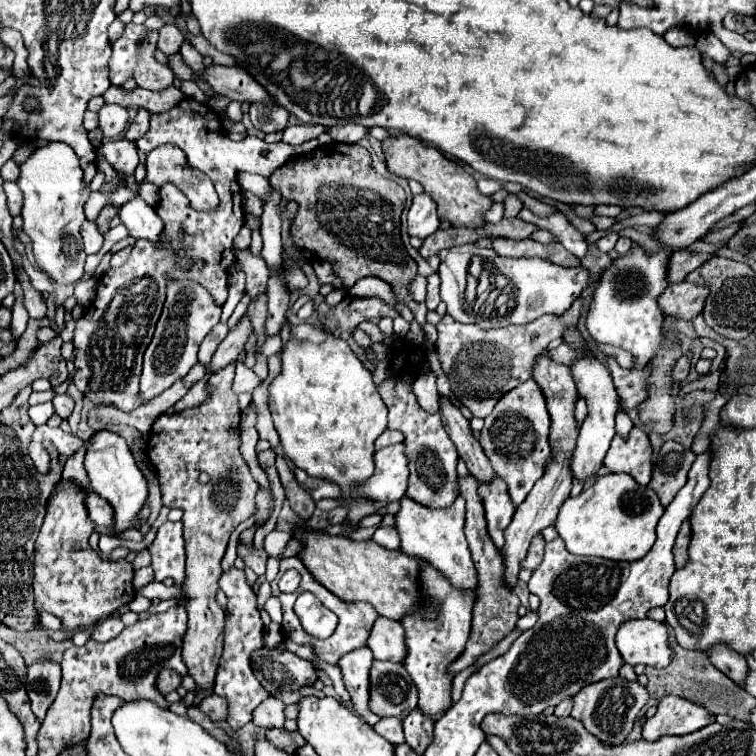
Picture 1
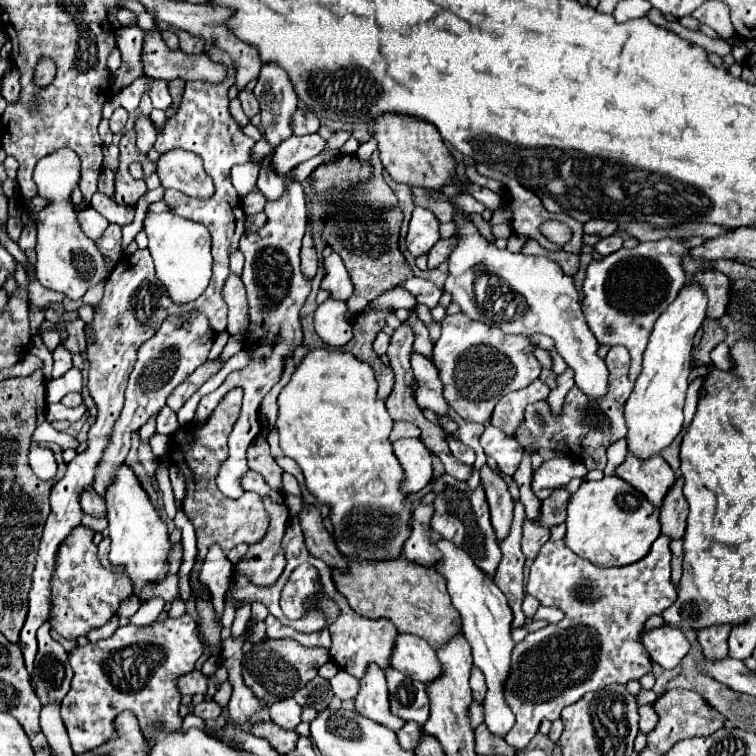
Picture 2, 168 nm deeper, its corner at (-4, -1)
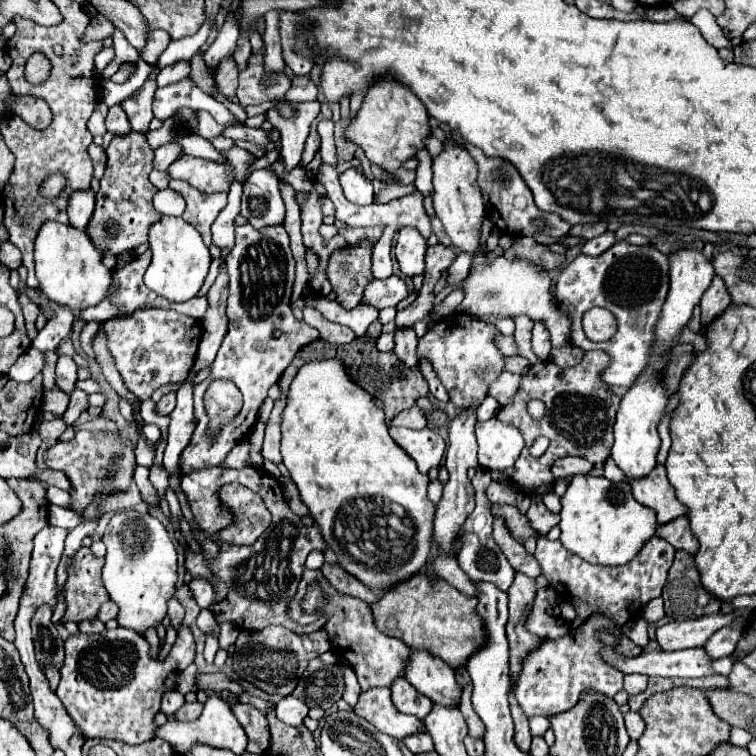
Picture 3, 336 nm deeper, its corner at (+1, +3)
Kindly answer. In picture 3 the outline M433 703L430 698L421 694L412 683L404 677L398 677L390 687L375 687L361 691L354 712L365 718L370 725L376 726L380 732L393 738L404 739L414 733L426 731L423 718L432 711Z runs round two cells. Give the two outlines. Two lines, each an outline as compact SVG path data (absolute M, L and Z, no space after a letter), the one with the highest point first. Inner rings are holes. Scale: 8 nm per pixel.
M398 677L393 685L390 685L390 690L392 703L401 714L414 715L423 720L432 711L433 703L430 698L421 694L404 677Z
M375 687L361 691L354 712L370 725L393 738L404 739L426 731L423 720L414 715L401 714L391 700L390 687Z

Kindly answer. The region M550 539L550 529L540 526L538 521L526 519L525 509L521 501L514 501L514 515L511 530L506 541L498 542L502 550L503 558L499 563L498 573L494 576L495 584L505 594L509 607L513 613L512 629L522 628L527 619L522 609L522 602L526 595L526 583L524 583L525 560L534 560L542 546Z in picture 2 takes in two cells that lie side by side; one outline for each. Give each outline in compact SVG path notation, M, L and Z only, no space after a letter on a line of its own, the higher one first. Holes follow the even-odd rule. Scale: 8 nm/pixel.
M514 501L514 515L511 530L506 541L498 542L503 558L499 563L498 573L494 576L495 584L505 594L509 607L513 613L512 629L522 628L527 619L522 609L522 602L526 595L524 583L525 560L522 552L522 526L526 519L525 509L521 501Z
M524 519L522 526L521 548L529 560L534 560L542 546L550 539L550 529L540 526L538 521Z

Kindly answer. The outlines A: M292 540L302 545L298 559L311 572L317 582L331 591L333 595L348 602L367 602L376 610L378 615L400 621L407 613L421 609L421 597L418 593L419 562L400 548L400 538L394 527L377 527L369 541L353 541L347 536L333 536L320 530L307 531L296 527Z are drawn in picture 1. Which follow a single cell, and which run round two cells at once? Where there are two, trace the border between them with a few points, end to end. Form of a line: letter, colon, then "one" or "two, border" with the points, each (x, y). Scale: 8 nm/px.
A: two, border (372, 539), (384, 547), (399, 548)

